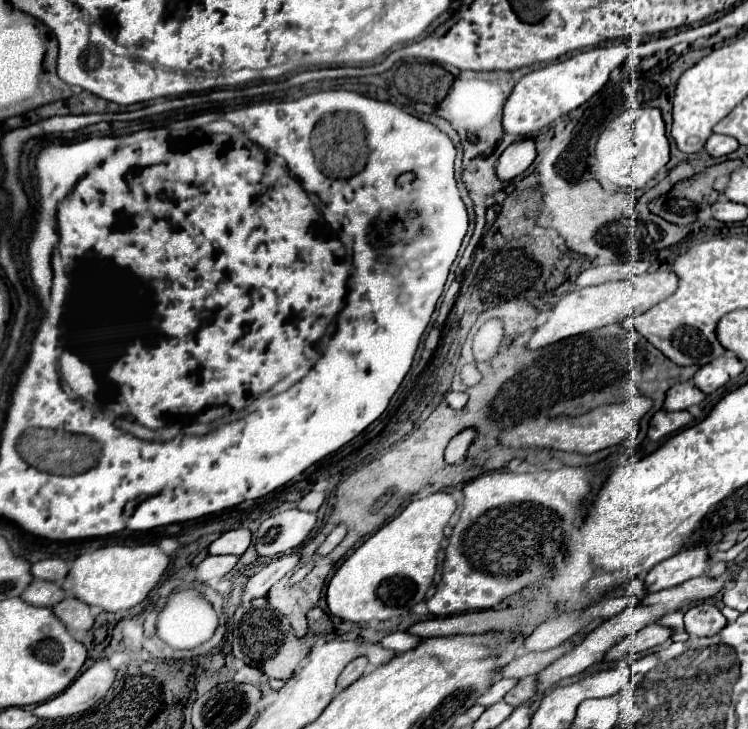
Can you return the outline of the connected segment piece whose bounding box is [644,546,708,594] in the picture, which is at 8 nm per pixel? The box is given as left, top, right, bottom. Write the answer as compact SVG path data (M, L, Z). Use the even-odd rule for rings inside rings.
M704 546L690 548L682 554L676 554L674 558L660 562L658 566L654 566L654 570L646 574L644 578L646 594L654 594L658 590L678 586L678 582L698 578L704 574L706 564L708 564L708 548Z

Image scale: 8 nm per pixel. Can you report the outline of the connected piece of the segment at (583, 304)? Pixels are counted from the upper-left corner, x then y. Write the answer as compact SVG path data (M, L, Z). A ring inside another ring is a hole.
M646 272L640 276L632 276L630 280L606 282L600 286L582 288L562 296L556 306L550 310L548 320L536 328L528 342L528 350L538 350L542 346L550 346L570 336L584 334L584 330L596 330L608 324L626 322L626 318L634 318L644 314L650 306L658 304L662 298L668 298L676 290L676 276L672 272Z

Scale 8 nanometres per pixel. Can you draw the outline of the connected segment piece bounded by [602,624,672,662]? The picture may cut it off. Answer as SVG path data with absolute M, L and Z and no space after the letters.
M650 624L644 626L642 630L638 630L636 634L624 636L620 638L606 654L604 654L604 662L614 662L614 660L622 660L630 654L638 654L638 652L646 652L658 644L664 644L668 638L672 636L670 628L658 626L658 624Z

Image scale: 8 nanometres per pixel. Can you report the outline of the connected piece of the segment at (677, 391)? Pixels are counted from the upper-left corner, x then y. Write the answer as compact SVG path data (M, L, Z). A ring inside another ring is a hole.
M682 382L678 386L672 386L666 394L664 400L664 410L686 410L688 406L700 404L704 400L704 394L692 384L692 382Z

